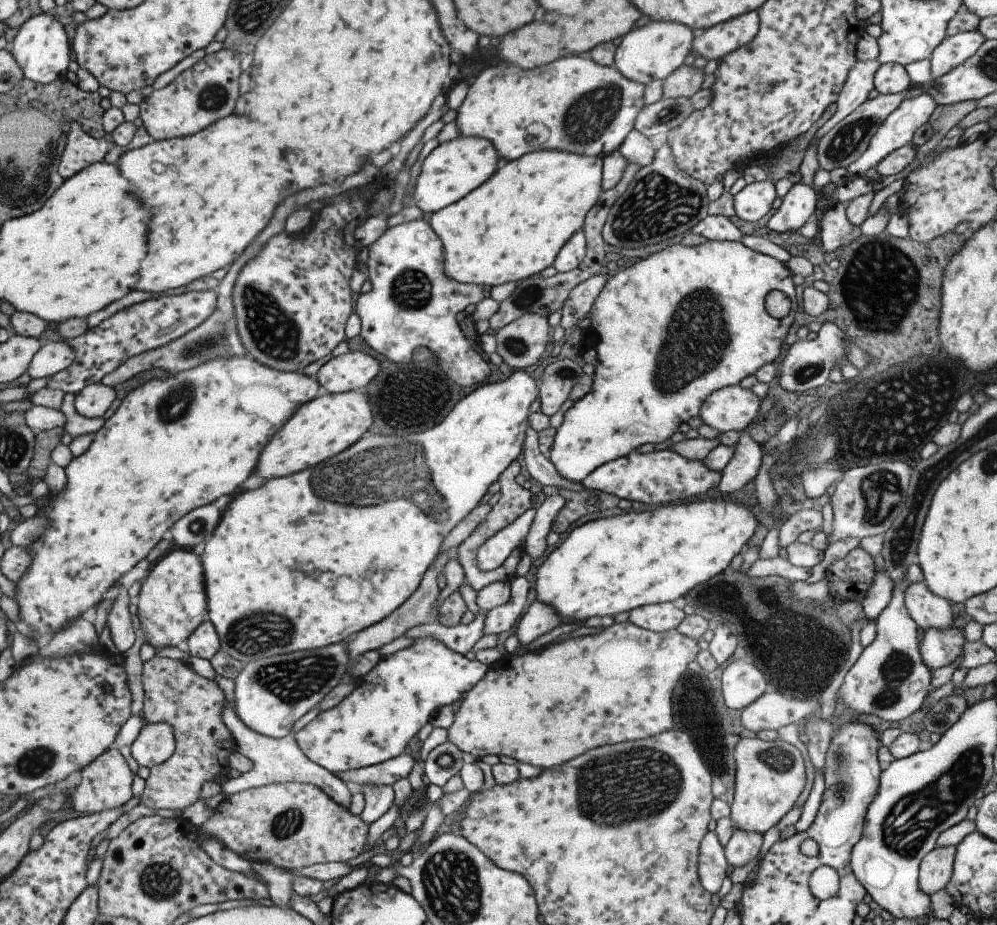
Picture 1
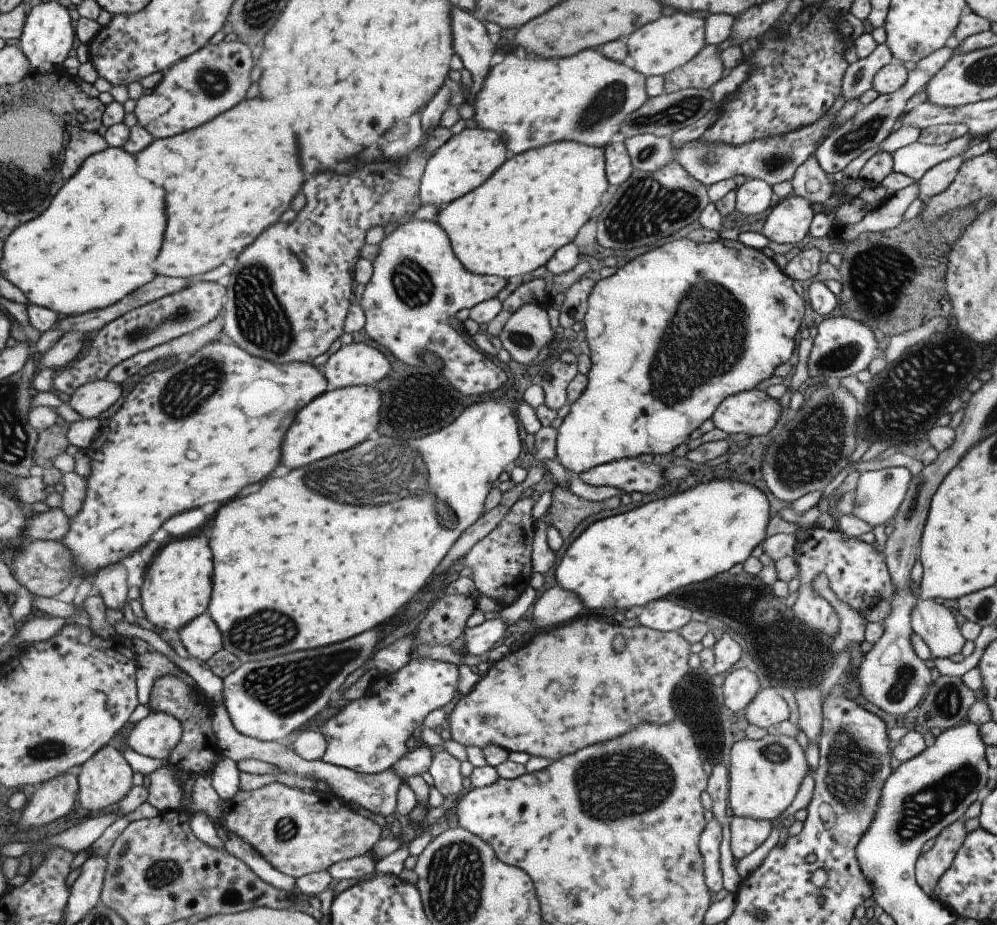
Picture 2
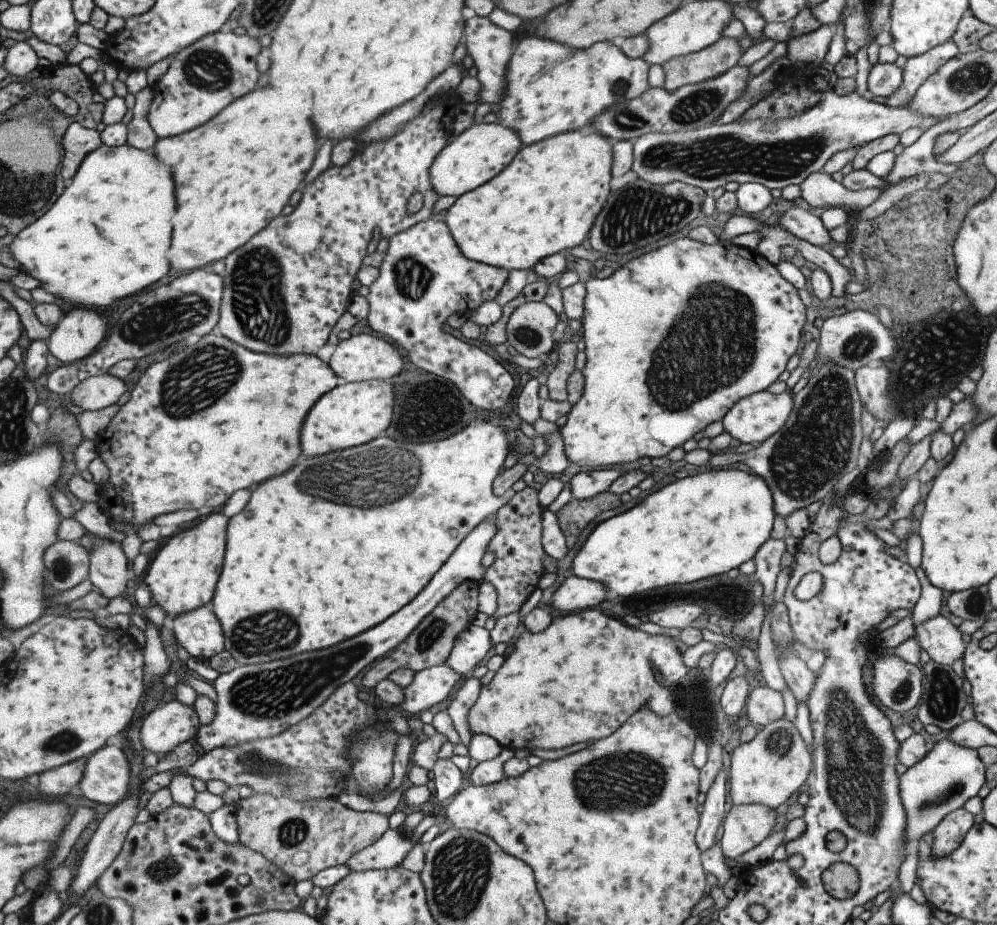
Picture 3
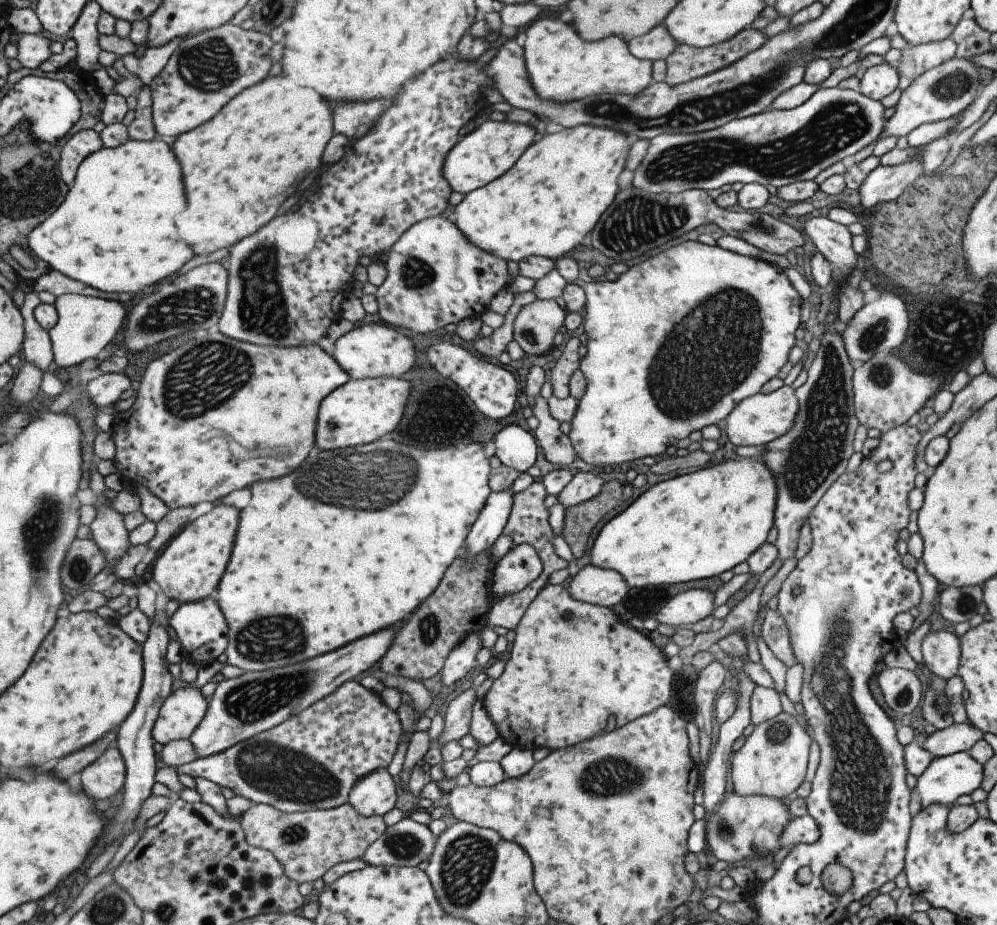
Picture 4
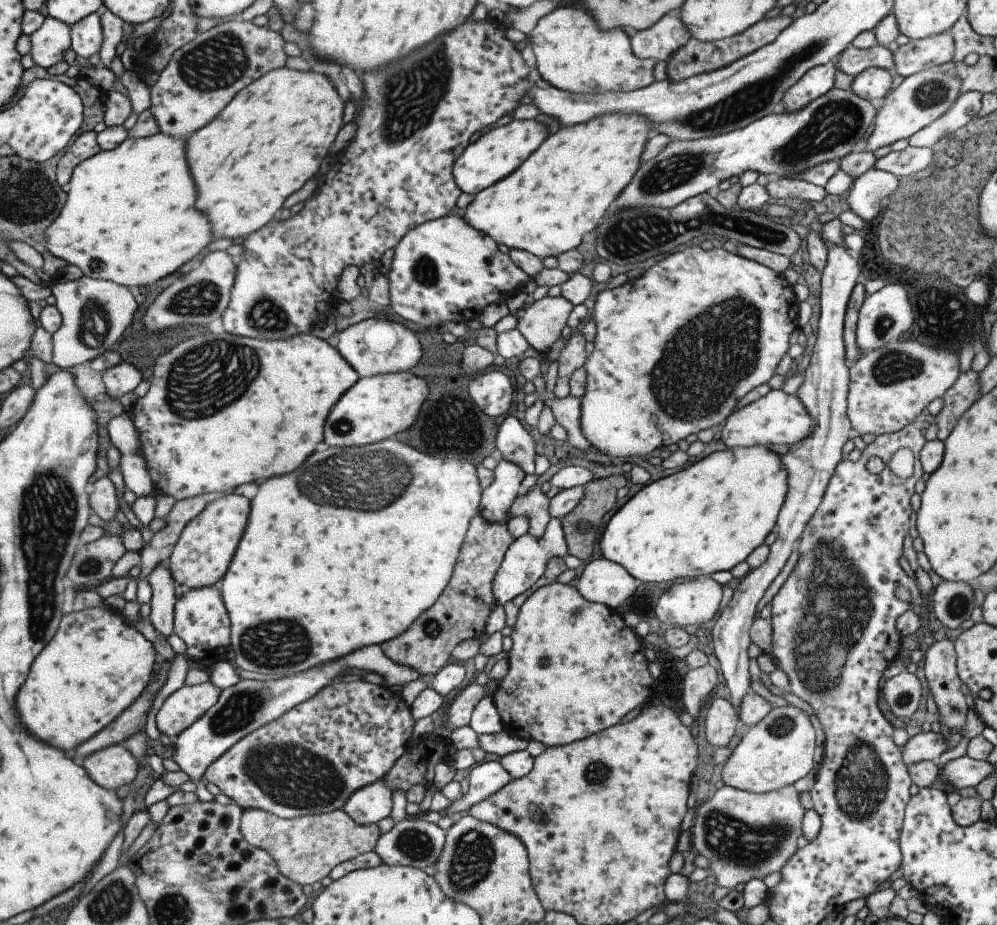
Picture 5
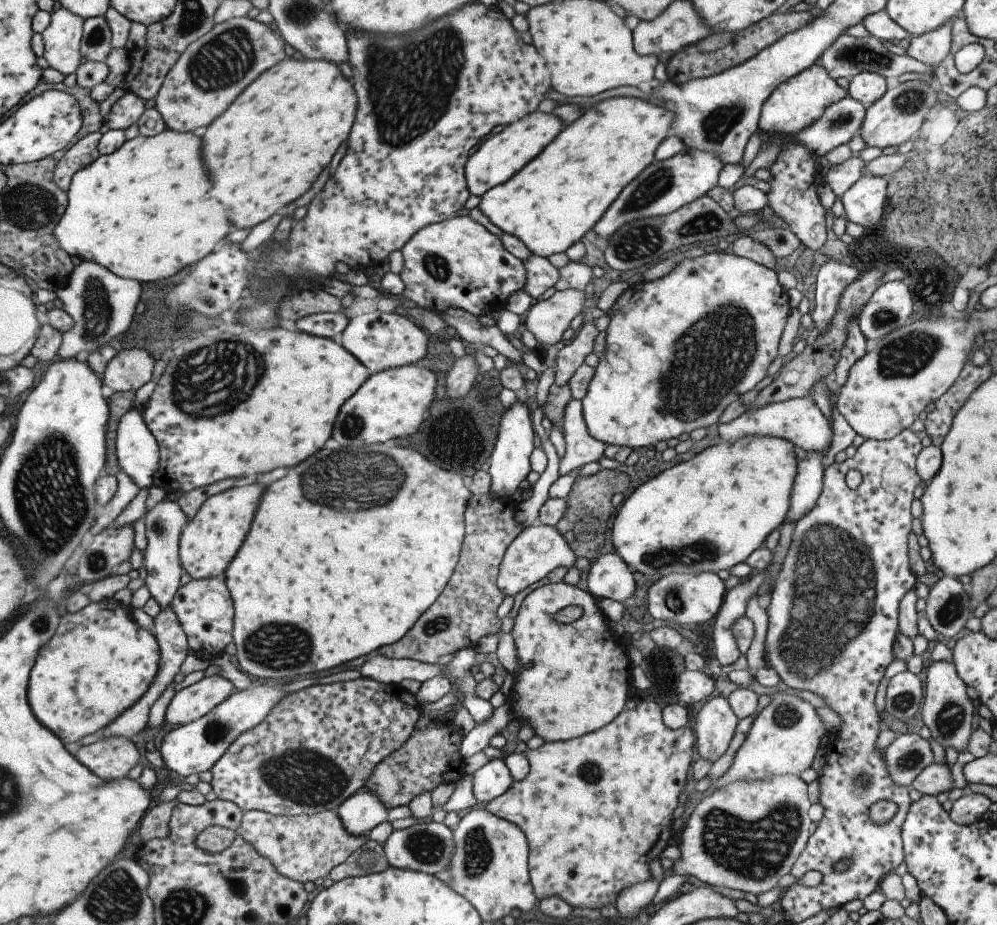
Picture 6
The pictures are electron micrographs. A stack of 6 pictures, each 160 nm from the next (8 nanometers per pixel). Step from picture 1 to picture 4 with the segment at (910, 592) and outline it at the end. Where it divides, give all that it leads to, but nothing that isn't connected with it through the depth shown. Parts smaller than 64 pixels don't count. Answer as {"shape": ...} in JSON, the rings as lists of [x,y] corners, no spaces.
{"shape":[[[929,630],[921,640],[920,652],[920,660],[931,674],[947,681],[958,675],[960,647],[955,635],[943,630]]]}

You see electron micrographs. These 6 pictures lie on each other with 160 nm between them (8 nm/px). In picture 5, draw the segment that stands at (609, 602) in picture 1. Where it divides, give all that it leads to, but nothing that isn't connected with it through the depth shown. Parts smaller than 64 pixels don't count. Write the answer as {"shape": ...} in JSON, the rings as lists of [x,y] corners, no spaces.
{"shape":[[[765,445],[754,447],[733,447],[721,451],[714,451],[700,460],[692,460],[689,466],[681,468],[674,474],[660,478],[650,484],[643,485],[639,491],[635,492],[623,506],[621,506],[608,520],[602,537],[600,539],[601,557],[622,566],[637,582],[673,582],[677,578],[695,578],[703,574],[711,574],[720,570],[733,568],[735,564],[746,560],[747,555],[763,544],[765,537],[775,526],[776,516],[784,501],[787,490],[787,473],[785,467],[779,463],[777,453],[771,451]]]}

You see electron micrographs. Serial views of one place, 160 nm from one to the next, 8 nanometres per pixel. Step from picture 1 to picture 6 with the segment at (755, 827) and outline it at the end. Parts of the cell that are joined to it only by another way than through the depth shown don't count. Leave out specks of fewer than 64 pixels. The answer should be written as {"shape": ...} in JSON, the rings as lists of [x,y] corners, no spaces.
{"shape":[[[777,693],[773,695],[769,704],[757,713],[757,716],[753,719],[744,741],[737,749],[729,768],[713,785],[710,785],[701,793],[700,800],[709,796],[715,789],[735,781],[761,780],[775,775],[798,775],[802,770],[811,766],[812,760],[820,752],[819,742],[821,742],[823,734],[827,731],[829,730],[827,730],[817,711],[809,702],[794,694]]]}

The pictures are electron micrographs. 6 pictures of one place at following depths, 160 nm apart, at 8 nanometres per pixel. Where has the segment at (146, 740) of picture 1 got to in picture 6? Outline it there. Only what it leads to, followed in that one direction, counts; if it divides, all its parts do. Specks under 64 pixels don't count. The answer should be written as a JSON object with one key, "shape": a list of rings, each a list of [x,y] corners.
{"shape":[[[219,675],[203,677],[175,691],[164,713],[164,720],[178,725],[193,722],[234,692],[234,686]]]}

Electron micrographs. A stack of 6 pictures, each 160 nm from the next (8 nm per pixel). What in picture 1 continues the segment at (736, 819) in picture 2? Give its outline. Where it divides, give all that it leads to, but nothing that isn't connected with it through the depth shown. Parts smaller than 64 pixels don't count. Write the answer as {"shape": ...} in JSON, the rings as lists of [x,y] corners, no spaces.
{"shape":[[[733,829],[727,844],[724,844],[724,857],[734,868],[743,866],[755,856],[758,856],[762,835],[753,831]]]}

